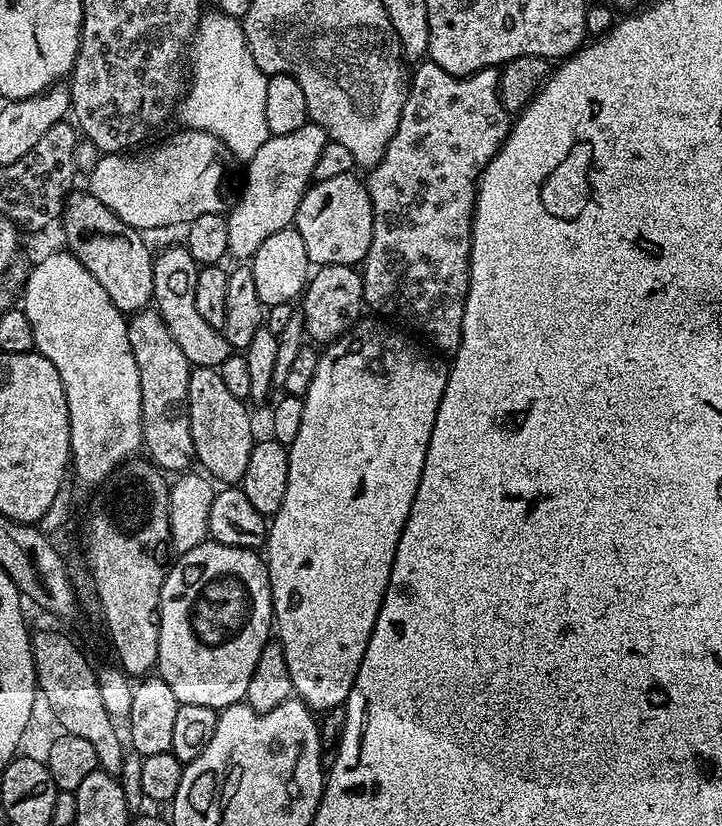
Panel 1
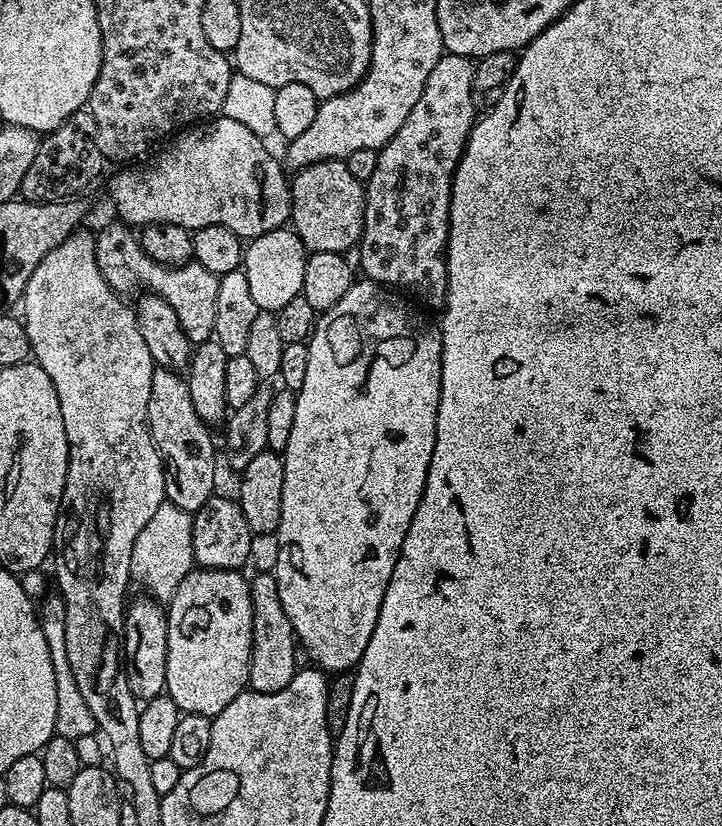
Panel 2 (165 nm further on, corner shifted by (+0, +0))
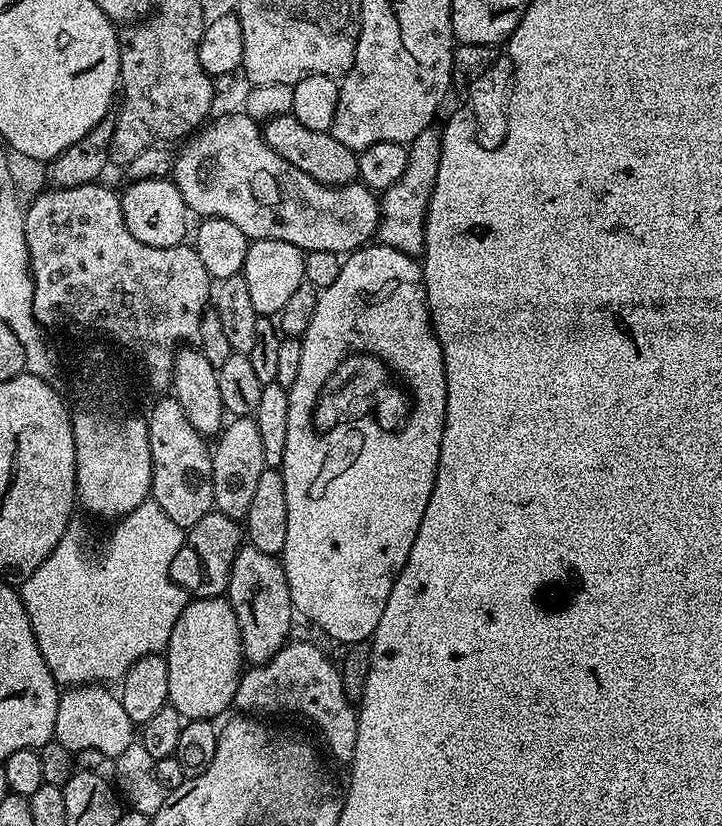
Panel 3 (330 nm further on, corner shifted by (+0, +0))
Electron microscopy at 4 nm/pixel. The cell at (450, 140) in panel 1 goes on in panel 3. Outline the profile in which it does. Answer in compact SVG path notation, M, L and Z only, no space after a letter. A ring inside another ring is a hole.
M432 126L422 130L407 149L406 170L402 170L402 178L379 197L380 223L376 225L374 236L379 243L402 250L402 254L419 257L424 251L424 223L434 194L434 182L438 178L440 132Z

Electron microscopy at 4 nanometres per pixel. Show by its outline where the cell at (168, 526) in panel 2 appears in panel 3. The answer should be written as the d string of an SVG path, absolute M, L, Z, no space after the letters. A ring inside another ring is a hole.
M151 498L115 521L113 528L116 529L104 553L95 552L88 545L83 530L76 527L70 526L66 534L62 534L46 562L19 585L20 601L30 618L38 650L42 650L42 658L46 658L46 666L50 666L50 674L54 674L57 684L100 686L108 682L104 680L120 682L138 658L155 656L167 649L174 622L178 622L188 604L188 593L170 578L170 562L174 562L178 550L184 545L186 532L170 522L166 510Z

